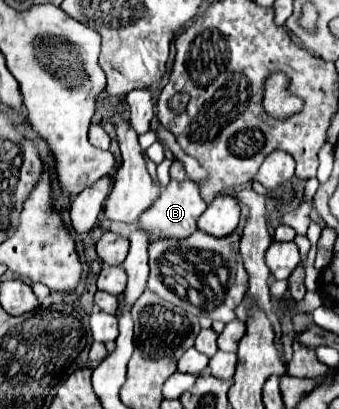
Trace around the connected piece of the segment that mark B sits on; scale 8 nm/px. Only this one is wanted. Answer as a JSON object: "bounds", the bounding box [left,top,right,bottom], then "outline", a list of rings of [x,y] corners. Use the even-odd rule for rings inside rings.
{"bounds":[139,179,207,239],"outline":[[[171,179],[171,183],[161,191],[159,199],[141,215],[139,227],[149,231],[149,239],[169,237],[169,239],[185,239],[197,231],[197,219],[205,211],[207,203],[199,195],[199,187],[191,179]]]}

